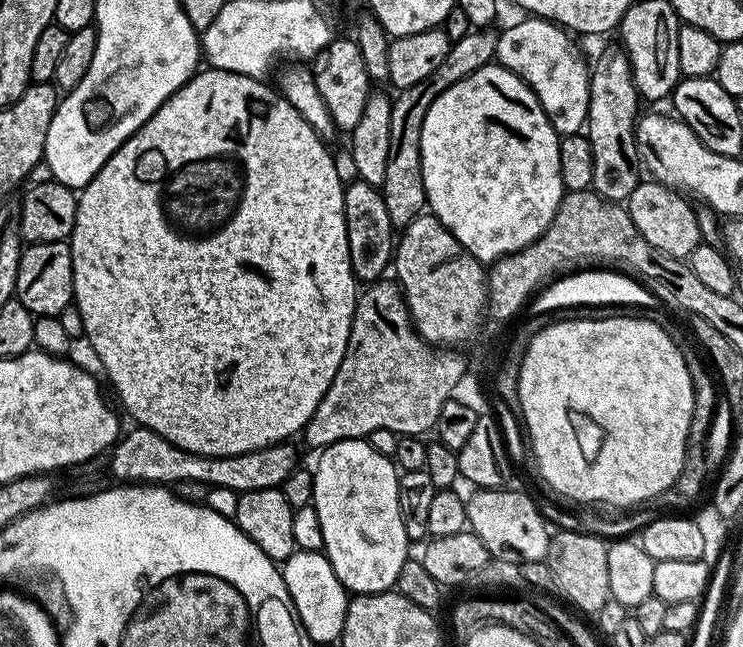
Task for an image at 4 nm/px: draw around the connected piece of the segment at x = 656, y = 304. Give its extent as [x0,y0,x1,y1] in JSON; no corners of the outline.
[531,270,662,316]

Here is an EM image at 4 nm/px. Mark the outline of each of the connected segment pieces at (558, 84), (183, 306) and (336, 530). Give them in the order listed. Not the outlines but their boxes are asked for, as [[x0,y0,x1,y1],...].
[[495,18,589,136],[70,66,358,456],[311,439,410,593]]

